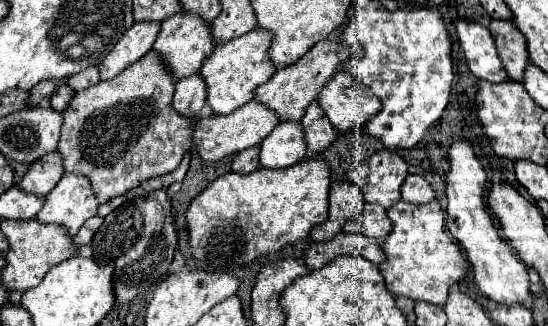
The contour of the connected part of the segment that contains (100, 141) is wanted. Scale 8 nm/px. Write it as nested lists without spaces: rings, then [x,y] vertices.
[[[150,50],[144,58],[130,64],[112,80],[102,80],[98,86],[76,92],[76,98],[70,102],[70,110],[64,112],[62,138],[58,144],[58,150],[62,150],[66,162],[66,172],[88,176],[92,180],[96,198],[100,198],[104,204],[148,178],[164,176],[174,170],[182,156],[190,150],[192,134],[198,122],[198,118],[182,116],[172,108],[174,88],[176,78],[170,74],[158,52]]]

